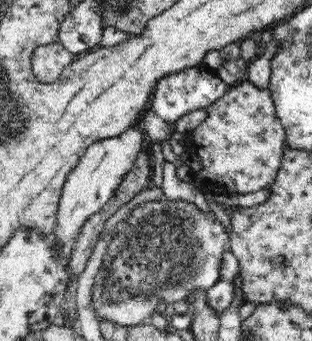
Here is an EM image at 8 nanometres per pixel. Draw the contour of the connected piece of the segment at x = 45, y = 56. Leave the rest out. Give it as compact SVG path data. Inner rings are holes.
M58 40L33 50L31 70L40 82L51 83L73 60L74 55L67 51Z

